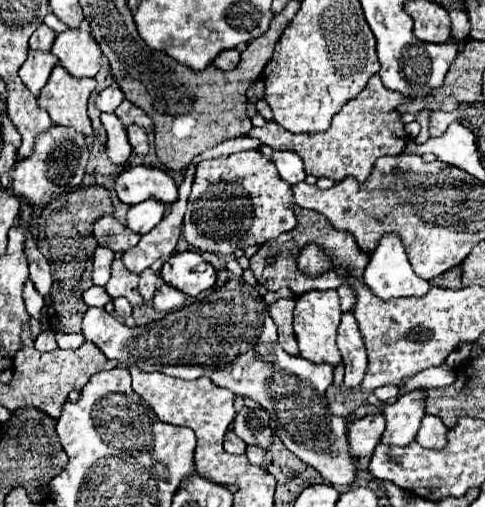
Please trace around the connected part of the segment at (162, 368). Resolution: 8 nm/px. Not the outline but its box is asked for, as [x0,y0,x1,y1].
[82,280,360,486]

